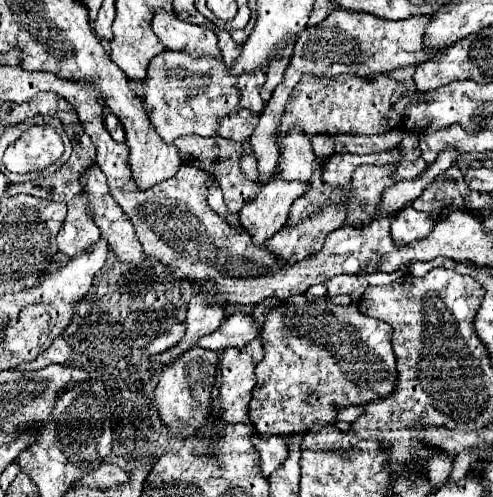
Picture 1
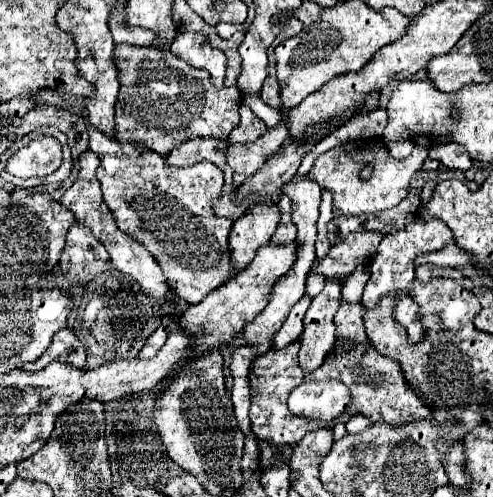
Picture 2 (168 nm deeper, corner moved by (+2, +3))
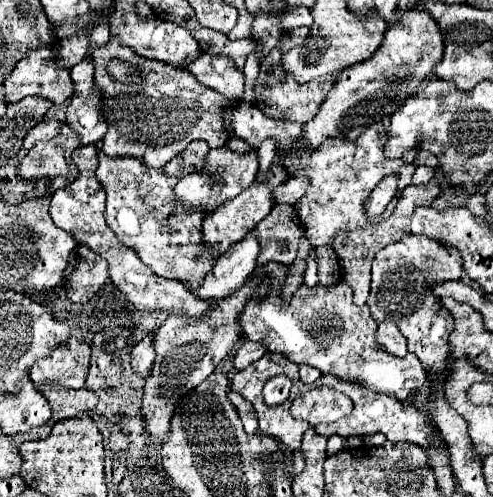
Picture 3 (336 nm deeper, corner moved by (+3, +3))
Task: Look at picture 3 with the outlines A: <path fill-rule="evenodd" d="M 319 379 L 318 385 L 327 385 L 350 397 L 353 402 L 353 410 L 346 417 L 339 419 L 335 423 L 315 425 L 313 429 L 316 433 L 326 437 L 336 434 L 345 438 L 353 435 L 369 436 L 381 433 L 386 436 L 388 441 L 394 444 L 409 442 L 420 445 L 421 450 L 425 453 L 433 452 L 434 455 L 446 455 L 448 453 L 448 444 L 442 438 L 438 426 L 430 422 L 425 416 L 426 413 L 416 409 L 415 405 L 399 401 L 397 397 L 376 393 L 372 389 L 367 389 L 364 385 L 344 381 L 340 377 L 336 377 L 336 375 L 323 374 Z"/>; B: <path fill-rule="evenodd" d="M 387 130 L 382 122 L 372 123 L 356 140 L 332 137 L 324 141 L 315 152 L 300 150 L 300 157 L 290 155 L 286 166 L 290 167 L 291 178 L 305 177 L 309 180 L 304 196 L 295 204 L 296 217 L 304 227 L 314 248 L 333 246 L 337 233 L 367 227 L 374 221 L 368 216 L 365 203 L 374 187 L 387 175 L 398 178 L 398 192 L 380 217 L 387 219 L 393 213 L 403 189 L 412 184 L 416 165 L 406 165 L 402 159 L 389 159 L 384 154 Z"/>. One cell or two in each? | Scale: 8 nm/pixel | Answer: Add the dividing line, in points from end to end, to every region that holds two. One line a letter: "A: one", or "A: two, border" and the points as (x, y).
A: one
B: one

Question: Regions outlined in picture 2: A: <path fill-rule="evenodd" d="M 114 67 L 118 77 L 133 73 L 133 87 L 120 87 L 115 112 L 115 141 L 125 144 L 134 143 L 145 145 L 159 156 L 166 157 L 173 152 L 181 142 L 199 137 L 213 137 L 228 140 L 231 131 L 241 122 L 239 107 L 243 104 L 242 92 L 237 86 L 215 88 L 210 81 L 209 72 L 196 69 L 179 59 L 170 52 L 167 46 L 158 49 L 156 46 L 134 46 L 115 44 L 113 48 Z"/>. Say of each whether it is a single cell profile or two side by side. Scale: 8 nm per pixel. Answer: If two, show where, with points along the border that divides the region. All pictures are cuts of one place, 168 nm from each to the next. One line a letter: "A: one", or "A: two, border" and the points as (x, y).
A: one

